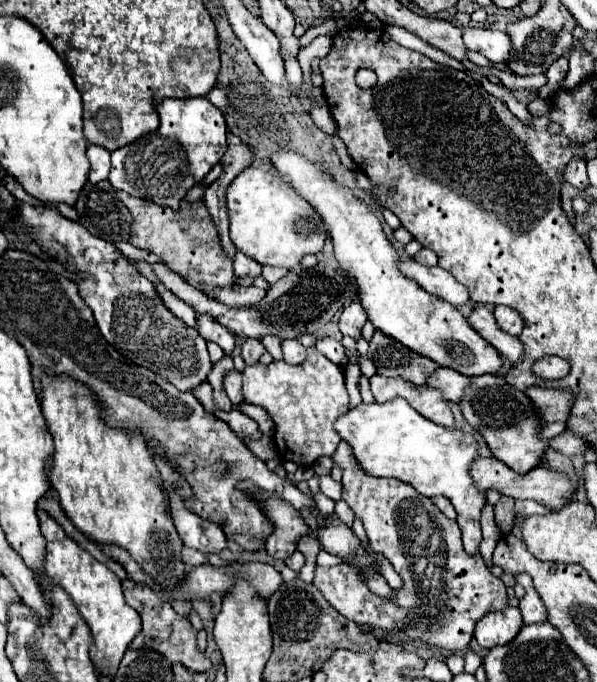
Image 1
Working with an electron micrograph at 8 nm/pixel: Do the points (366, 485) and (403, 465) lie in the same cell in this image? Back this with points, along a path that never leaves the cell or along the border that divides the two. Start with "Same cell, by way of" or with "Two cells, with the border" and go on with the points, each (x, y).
Two cells, with the border (341, 440), (350, 445), (358, 466), (368, 476), (397, 478), (402, 480), (402, 482), (411, 484), (424, 496), (431, 497)

